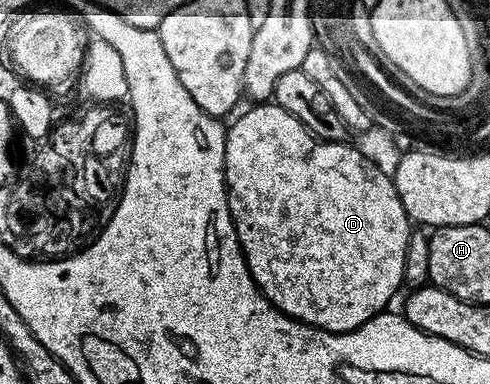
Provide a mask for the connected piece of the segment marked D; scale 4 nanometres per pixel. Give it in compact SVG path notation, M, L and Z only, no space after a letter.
M254 104L247 114L242 114L234 123L229 123L226 131L226 203L230 209L230 219L234 222L234 231L246 257L246 263L254 282L277 310L290 318L297 318L319 330L330 330L333 334L342 334L363 326L369 318L383 313L394 298L394 293L404 282L404 256L408 240L412 233L410 217L406 215L400 196L394 187L391 175L380 172L372 161L361 154L357 145L346 142L324 142L315 138L310 130L296 116L275 104Z

